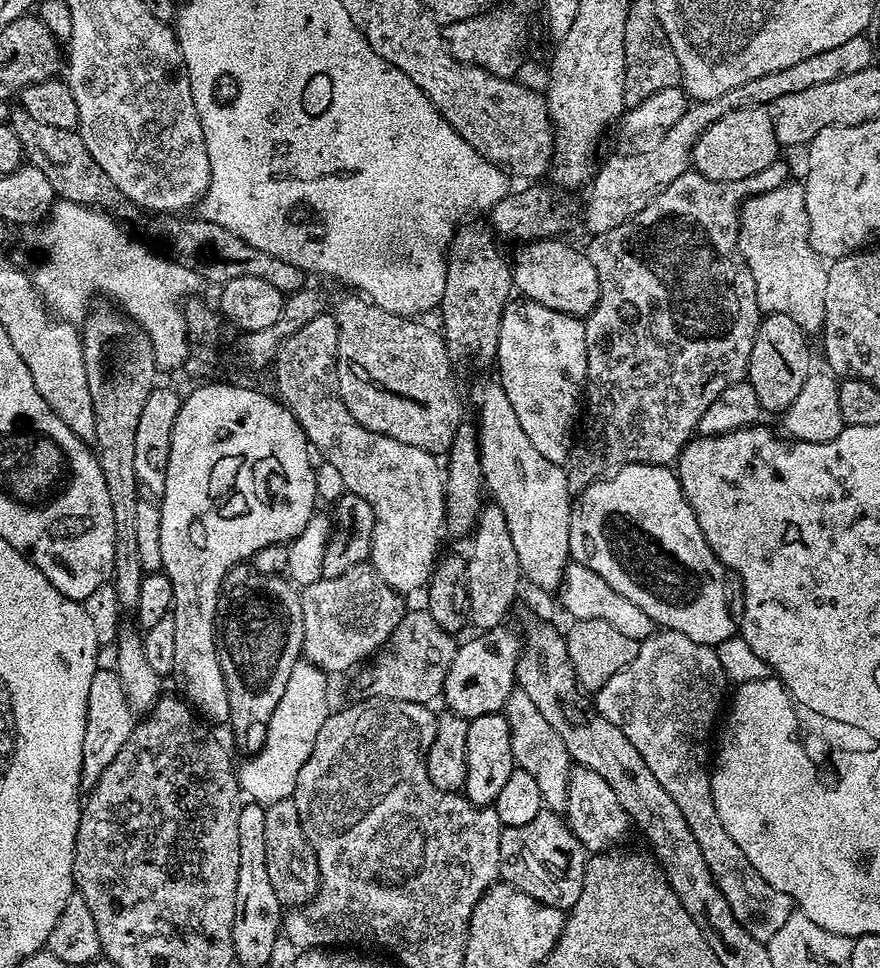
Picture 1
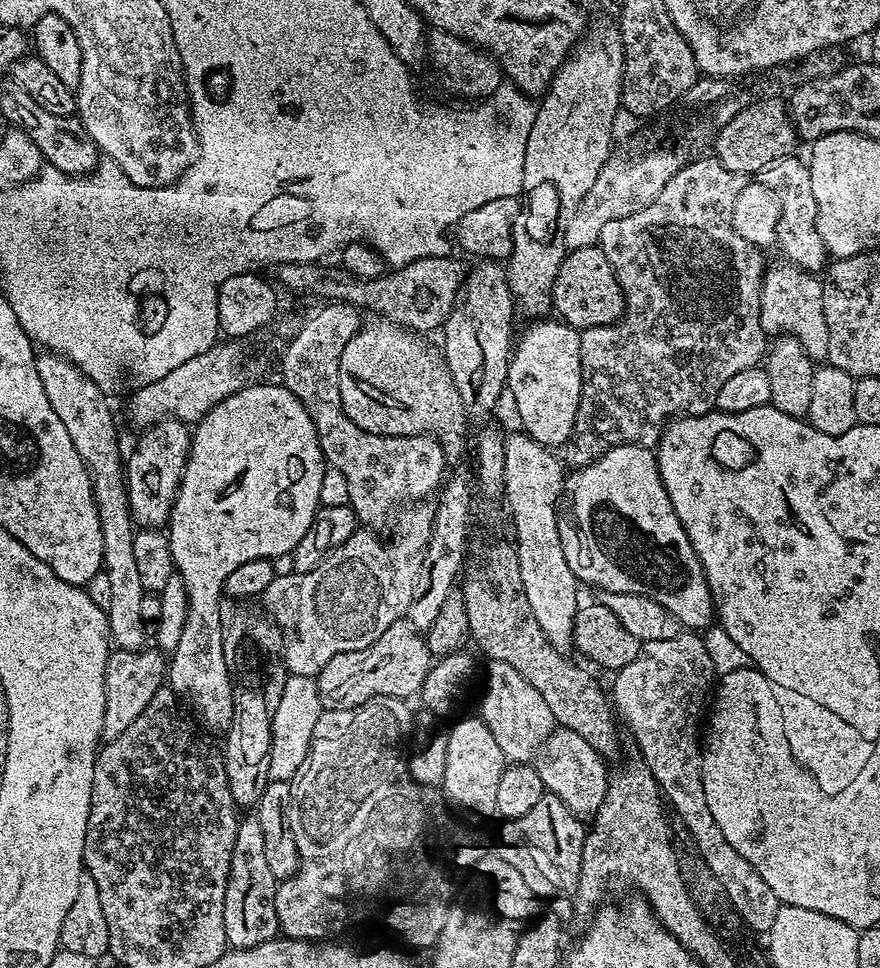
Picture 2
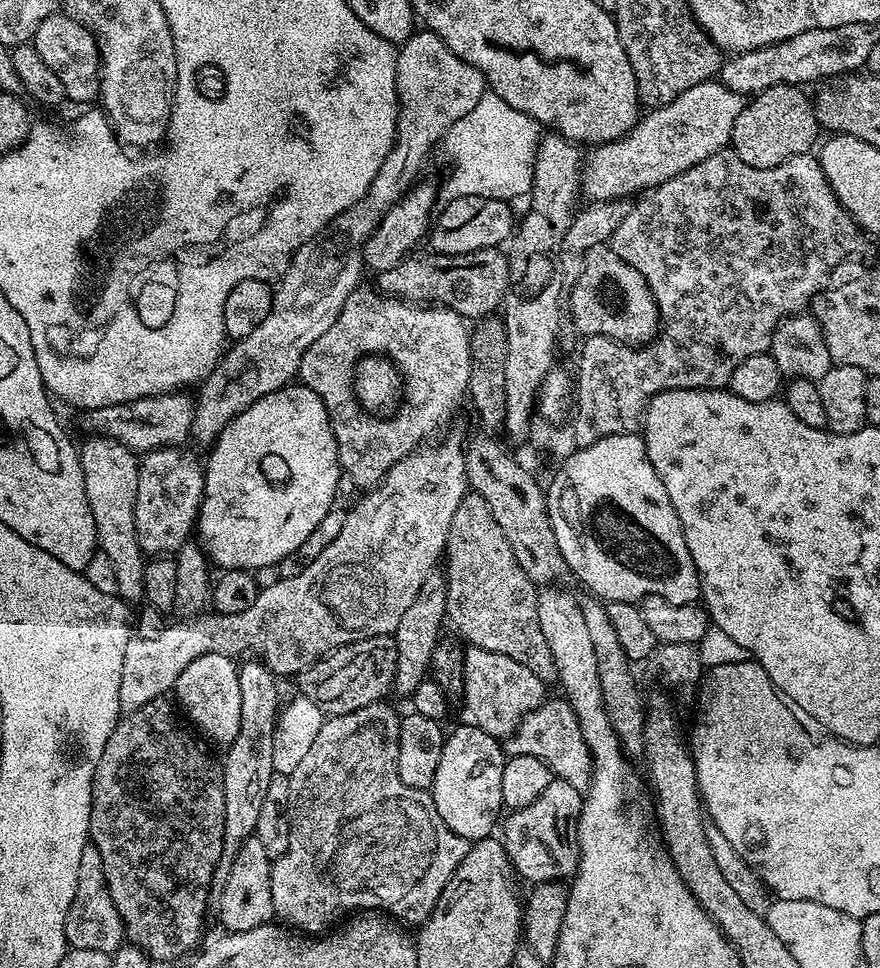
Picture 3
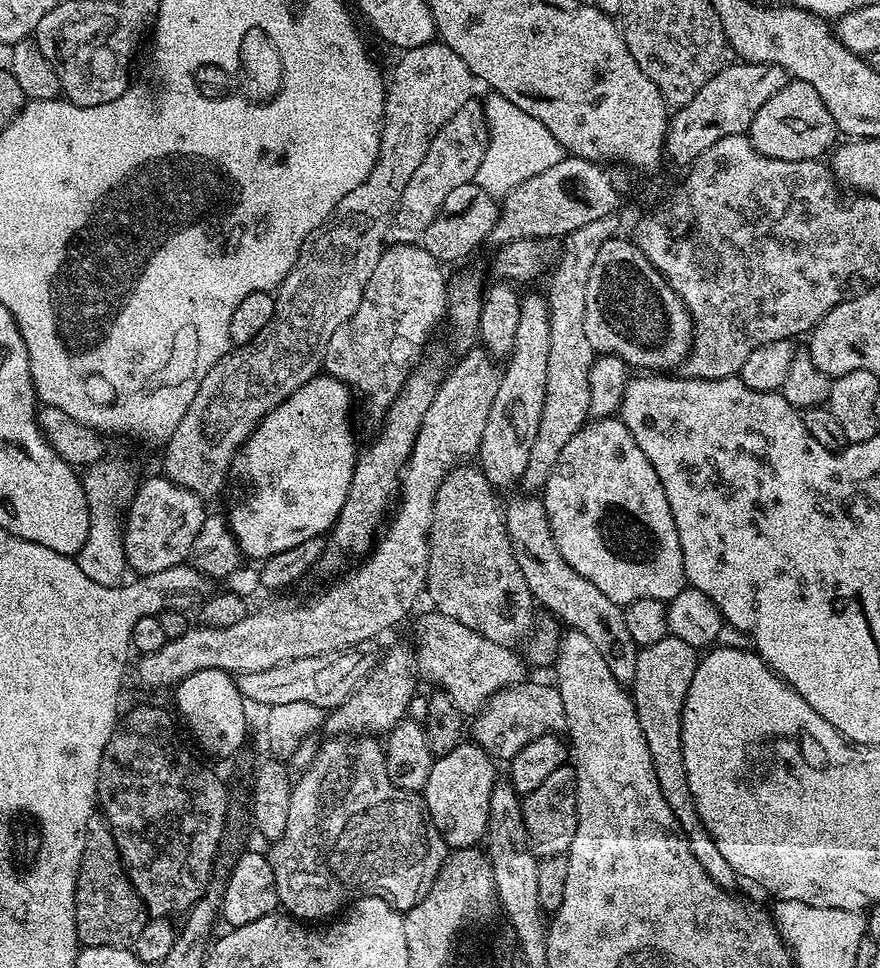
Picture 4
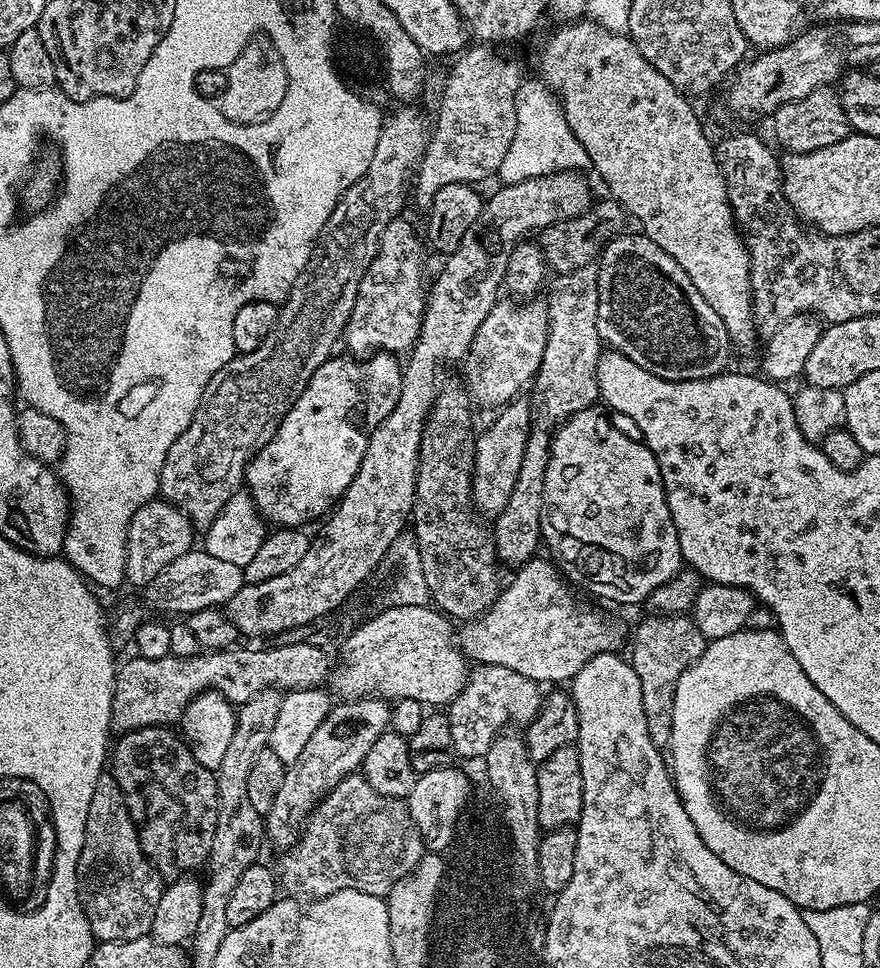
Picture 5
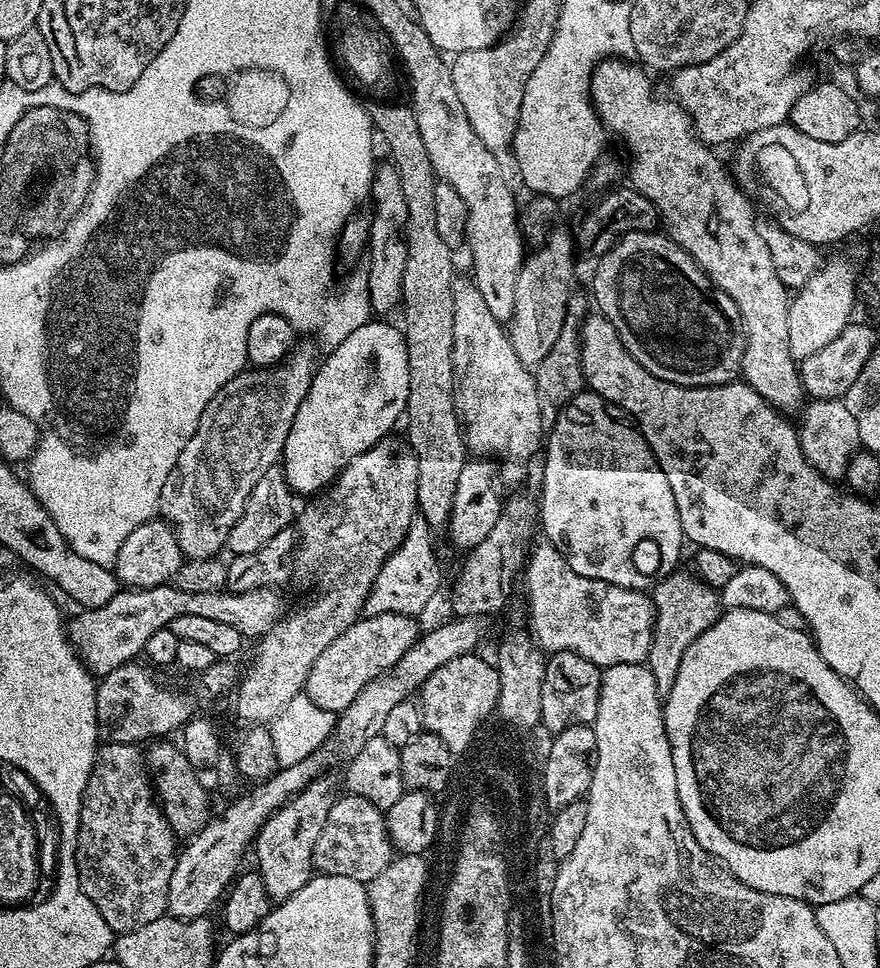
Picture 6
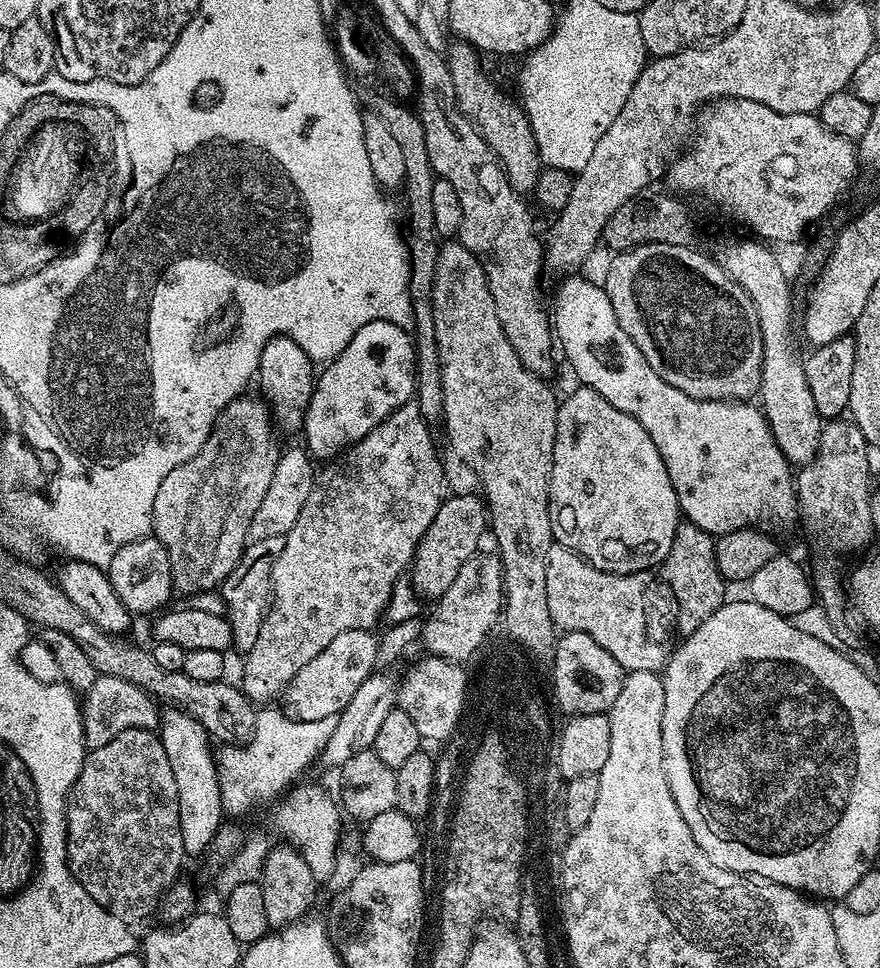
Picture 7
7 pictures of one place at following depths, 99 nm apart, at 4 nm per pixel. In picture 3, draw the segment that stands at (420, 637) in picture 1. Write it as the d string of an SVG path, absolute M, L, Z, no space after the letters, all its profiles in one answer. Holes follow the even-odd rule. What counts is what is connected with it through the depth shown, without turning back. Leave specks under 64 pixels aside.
M371 636L355 640L335 652L321 656L316 663L299 673L299 695L310 698L328 716L350 714L367 704L383 701L396 679L396 641L392 636Z

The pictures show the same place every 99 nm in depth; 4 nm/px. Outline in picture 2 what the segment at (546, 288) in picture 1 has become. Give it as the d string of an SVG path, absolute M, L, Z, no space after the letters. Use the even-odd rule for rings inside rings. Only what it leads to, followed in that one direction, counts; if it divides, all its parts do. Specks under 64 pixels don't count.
M599 246L573 248L565 255L558 278L554 278L552 307L563 323L577 330L614 324L623 317L624 295L618 286L616 271Z

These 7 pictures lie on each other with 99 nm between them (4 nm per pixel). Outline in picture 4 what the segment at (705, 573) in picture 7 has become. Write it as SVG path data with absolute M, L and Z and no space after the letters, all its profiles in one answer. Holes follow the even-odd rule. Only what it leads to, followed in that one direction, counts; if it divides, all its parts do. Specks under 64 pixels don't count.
M663 636L658 642L637 651L630 695L638 714L638 726L642 726L642 738L646 738L646 750L650 750L650 762L654 778L658 778L658 790L662 790L666 806L670 806L675 814L680 830L690 846L690 854L694 854L698 866L702 866L707 876L720 882L723 876L733 875L732 867L726 858L722 858L718 846L714 846L710 834L698 818L682 762L682 710L697 663L697 649L682 642L677 636Z

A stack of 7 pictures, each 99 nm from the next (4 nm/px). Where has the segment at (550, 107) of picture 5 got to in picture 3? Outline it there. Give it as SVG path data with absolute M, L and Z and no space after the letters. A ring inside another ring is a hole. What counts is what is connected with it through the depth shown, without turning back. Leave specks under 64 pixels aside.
M491 90L462 118L453 124L442 141L444 156L452 160L452 177L442 184L442 192L448 200L459 196L498 198L509 202L515 196L527 197L532 190L532 175L536 151L542 135L541 125L531 120L522 110L514 110Z

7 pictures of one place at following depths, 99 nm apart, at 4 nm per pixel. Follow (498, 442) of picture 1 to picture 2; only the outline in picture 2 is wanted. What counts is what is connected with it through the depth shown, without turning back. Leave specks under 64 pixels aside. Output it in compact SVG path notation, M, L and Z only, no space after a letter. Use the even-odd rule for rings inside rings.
M516 430L504 441L506 474L504 495L510 511L510 520L516 527L514 547L518 558L518 570L522 574L522 586L542 634L554 647L568 650L573 647L572 631L576 621L576 588L578 581L566 554L562 554L562 538L558 530L558 505L564 495L566 468L561 457L551 448L546 448L523 431Z

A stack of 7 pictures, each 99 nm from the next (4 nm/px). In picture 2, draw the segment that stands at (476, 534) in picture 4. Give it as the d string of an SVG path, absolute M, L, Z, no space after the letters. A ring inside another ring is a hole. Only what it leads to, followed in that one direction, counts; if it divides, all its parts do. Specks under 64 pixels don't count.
M511 543L494 544L485 552L484 564L470 568L463 573L462 591L475 647L480 647L489 661L501 660L514 666L542 694L559 727L582 734L600 756L611 758L620 748L620 736L616 733L618 720L609 693L605 689L603 692L590 673L567 660L567 655L542 634L542 626L538 626L538 618L534 618L534 610L526 602L515 547Z

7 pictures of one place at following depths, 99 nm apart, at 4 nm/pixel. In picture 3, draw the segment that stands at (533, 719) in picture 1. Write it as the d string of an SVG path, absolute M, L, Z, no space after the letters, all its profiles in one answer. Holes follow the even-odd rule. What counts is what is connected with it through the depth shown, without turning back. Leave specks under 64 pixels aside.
M471 646L463 649L464 654L464 708L463 723L473 724L486 734L497 738L507 738L519 726L520 720L527 712L532 712L546 699L545 681L522 666L522 662L514 662L514 658L506 658L506 654L494 654L494 650L482 650Z

